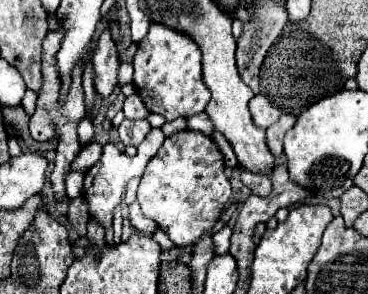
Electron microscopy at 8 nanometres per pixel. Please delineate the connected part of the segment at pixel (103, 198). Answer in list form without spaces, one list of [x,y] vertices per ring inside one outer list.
[[[151,128],[151,132],[147,134],[147,138],[141,142],[137,148],[137,153],[133,158],[125,156],[123,152],[119,152],[113,144],[105,144],[103,146],[103,156],[101,160],[91,166],[87,170],[87,176],[85,176],[85,186],[83,186],[83,196],[85,196],[85,202],[87,202],[87,208],[89,208],[89,216],[95,224],[99,224],[101,228],[109,230],[111,228],[111,222],[113,222],[113,210],[115,206],[121,202],[123,198],[123,192],[125,192],[125,184],[133,178],[133,176],[143,176],[145,172],[145,166],[147,162],[157,154],[159,146],[163,144],[165,136],[161,132],[161,128]]]

